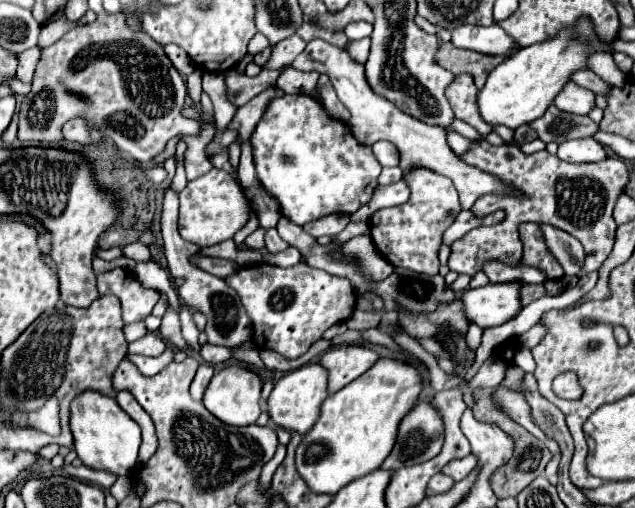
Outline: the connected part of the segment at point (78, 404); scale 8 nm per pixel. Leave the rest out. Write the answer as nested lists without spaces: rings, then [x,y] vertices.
[[[84,391],[72,401],[70,427],[74,435],[74,451],[86,467],[108,471],[116,477],[128,477],[132,473],[138,459],[140,427],[118,407],[114,399],[104,397],[96,391]]]

